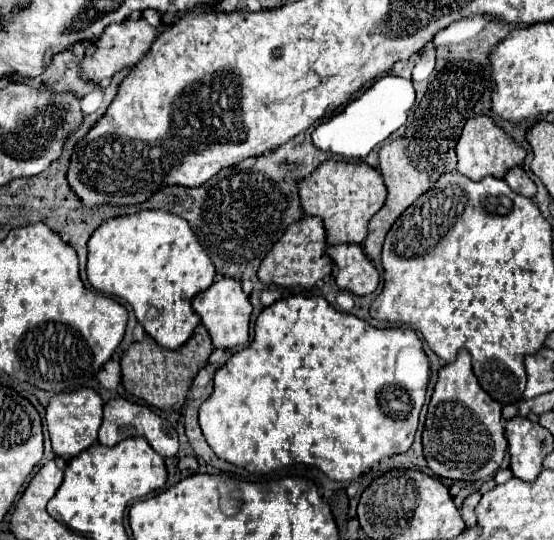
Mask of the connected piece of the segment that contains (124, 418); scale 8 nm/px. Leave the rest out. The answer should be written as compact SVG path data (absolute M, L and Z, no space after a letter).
M111 399L107 405L105 405L105 413L103 413L103 423L101 423L101 429L99 429L99 443L101 445L117 445L119 441L127 439L127 437L137 437L137 435L143 435L147 437L149 445L163 457L175 457L177 455L177 449L179 449L179 443L177 443L177 431L171 427L171 423L163 417L159 417L155 411L151 411L149 407L143 407L143 405L135 405L135 403L129 403L127 399Z

